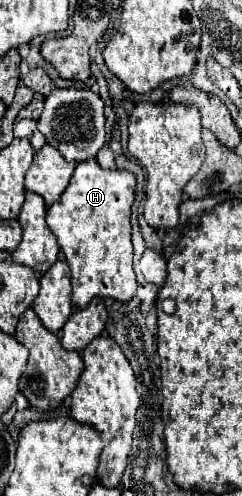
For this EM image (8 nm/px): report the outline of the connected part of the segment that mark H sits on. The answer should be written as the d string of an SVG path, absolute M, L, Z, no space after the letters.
M95 159L79 163L65 193L47 209L47 225L71 267L73 305L85 309L93 299L129 301L137 291L131 245L131 205L135 175L119 169L101 169Z

